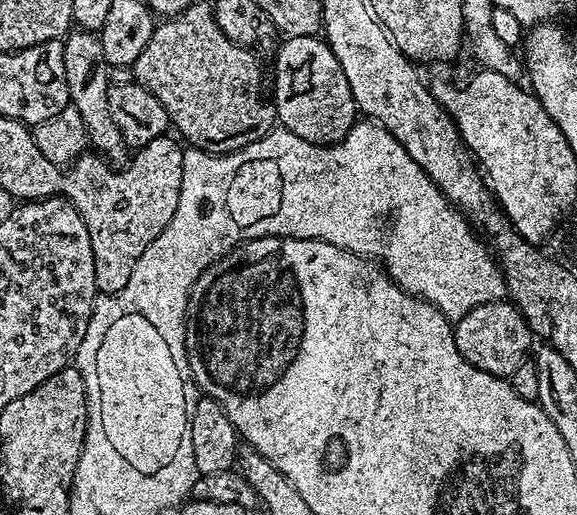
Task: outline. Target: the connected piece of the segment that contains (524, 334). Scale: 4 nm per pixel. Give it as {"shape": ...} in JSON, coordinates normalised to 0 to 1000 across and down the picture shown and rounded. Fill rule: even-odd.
{"shape":[[[882,583],[841,586],[818,598],[802,617],[785,627],[790,676],[811,707],[832,715],[861,734],[882,736],[905,703],[913,701],[919,680],[922,643],[919,631],[896,594]],[[919,680],[919,682],[917,682]],[[915,685],[915,687],[912,687]]]}

